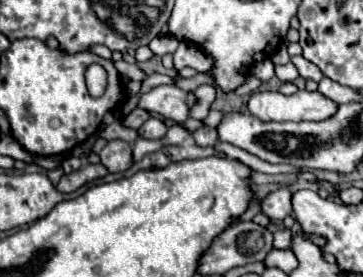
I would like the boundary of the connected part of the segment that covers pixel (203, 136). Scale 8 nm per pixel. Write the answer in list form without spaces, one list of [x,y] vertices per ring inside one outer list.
[[[207,126],[191,132],[191,136],[193,136],[197,146],[215,146],[215,142],[217,142],[217,130],[215,128],[207,128]]]

